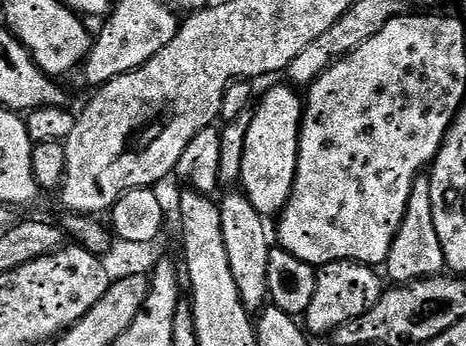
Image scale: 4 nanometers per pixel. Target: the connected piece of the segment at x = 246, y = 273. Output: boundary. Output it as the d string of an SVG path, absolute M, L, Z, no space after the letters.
M242 192L226 195L224 199L219 199L218 205L222 216L222 240L226 243L230 273L234 276L234 284L238 284L238 296L242 296L242 304L250 312L259 312L268 302L266 267L270 264L270 252L274 249L270 241L270 226L268 230L264 223L267 222L265 215L258 213Z

